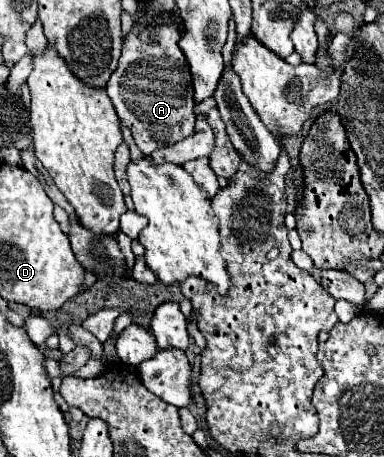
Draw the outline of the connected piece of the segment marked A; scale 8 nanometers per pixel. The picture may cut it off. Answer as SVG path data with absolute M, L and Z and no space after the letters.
M137 21L123 41L119 65L107 83L107 95L119 119L131 129L135 145L143 155L189 137L195 129L191 73L183 51L179 51L179 27L175 23L147 25Z

